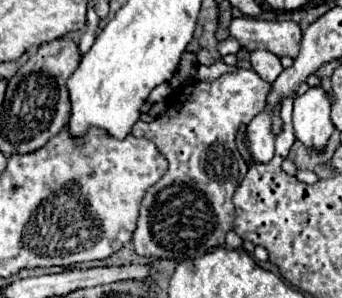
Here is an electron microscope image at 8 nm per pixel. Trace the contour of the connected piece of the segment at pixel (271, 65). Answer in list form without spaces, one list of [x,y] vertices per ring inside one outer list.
[[[256,50],[250,54],[250,60],[252,60],[252,68],[254,72],[266,80],[266,82],[274,82],[280,74],[282,74],[282,64],[280,64],[280,58],[274,56],[272,52],[266,52],[266,50]]]

